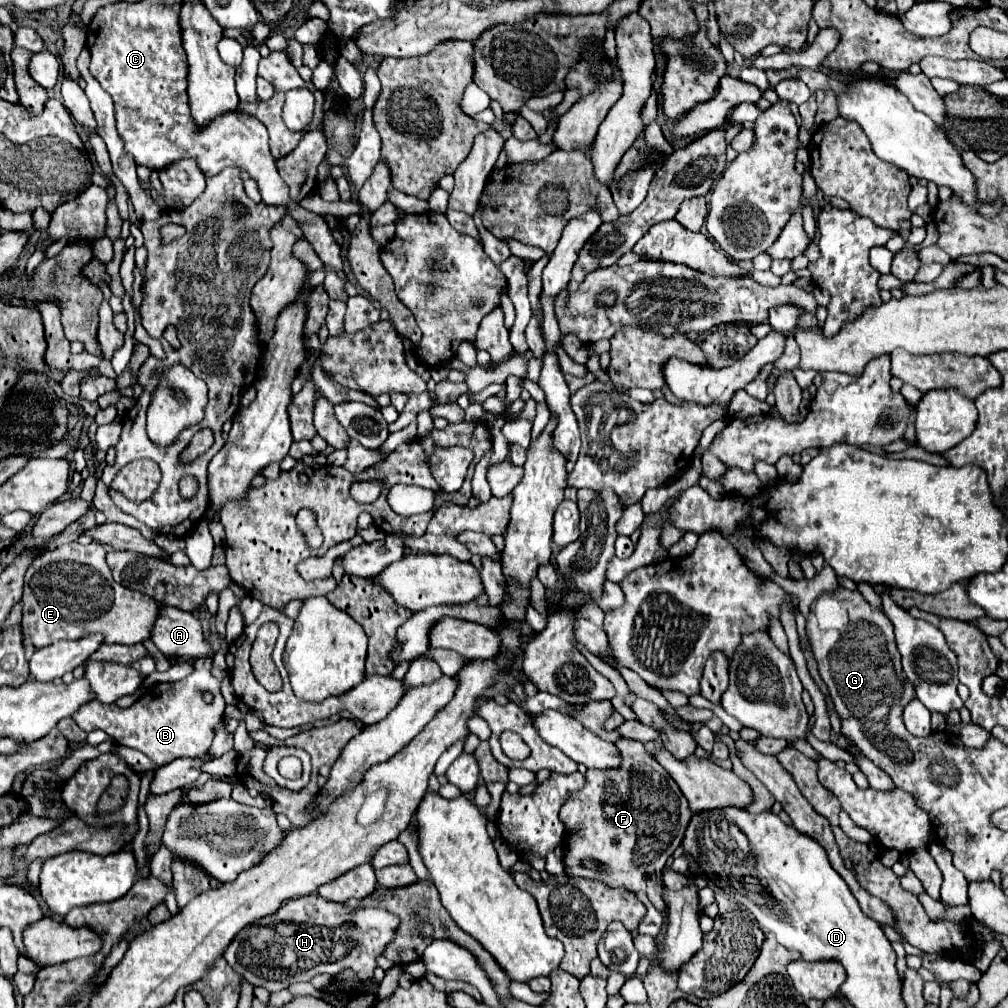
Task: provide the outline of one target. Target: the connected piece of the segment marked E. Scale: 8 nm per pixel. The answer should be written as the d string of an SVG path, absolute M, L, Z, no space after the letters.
M71 542L59 546L55 550L47 550L37 556L25 574L25 588L23 588L23 638L31 640L35 648L45 648L57 640L79 640L83 636L101 634L103 644L139 644L149 638L151 624L155 622L159 604L137 590L129 590L117 584L111 576L111 570L105 562L105 546L99 542L91 542L81 546L79 542Z

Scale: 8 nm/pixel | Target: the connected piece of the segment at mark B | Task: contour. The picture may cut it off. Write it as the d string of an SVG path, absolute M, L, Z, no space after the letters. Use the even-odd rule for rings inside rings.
M211 658L193 660L193 672L185 680L155 684L129 708L119 708L117 704L103 706L91 700L73 714L73 720L85 732L95 728L105 730L117 744L143 752L157 766L165 766L179 756L205 754L213 740L213 728L221 722L226 707L211 666ZM205 692L213 696L213 702L203 700Z

